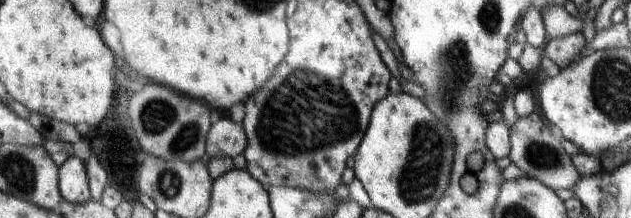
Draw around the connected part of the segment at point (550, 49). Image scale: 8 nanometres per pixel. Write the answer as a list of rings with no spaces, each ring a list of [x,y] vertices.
[[[578,31],[578,33],[570,33],[570,35],[562,37],[562,39],[554,39],[545,42],[543,45],[544,57],[548,57],[550,61],[554,61],[557,70],[559,70],[561,69],[559,65],[566,63],[566,61],[570,64],[574,61],[578,61],[578,59],[585,53],[585,46],[586,38],[582,31]]]

